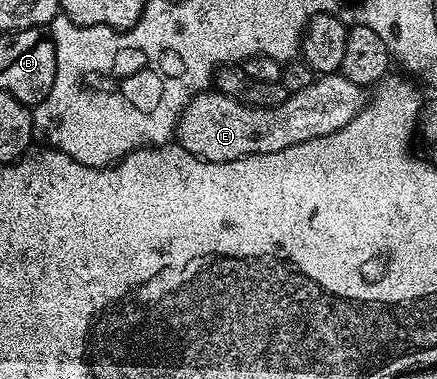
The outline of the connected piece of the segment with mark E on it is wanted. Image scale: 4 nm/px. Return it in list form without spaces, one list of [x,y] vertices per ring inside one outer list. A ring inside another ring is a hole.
[[[340,73],[321,76],[306,91],[290,93],[286,103],[273,109],[250,107],[219,91],[205,91],[193,97],[176,124],[175,140],[203,161],[233,161],[252,153],[273,153],[315,137],[325,137],[350,123],[366,104],[361,86]]]

